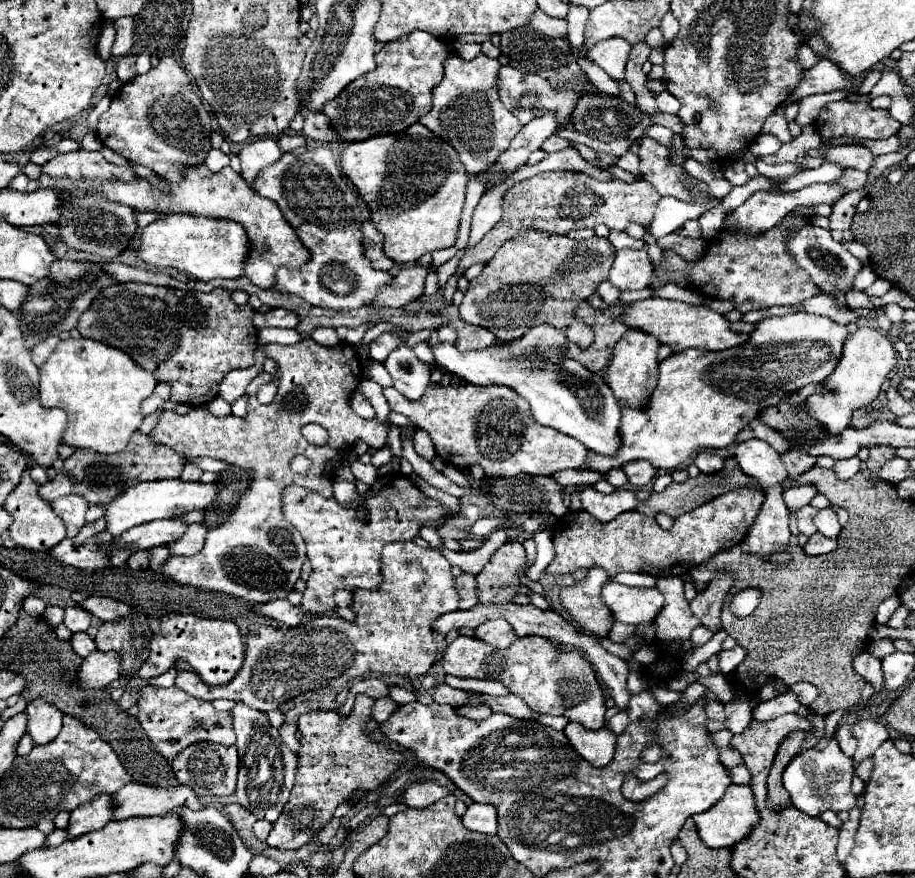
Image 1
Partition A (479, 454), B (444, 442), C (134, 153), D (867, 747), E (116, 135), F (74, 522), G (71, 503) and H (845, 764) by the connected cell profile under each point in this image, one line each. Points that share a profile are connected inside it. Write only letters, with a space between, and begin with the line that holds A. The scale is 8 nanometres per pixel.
A B
C E
D
F G
H

